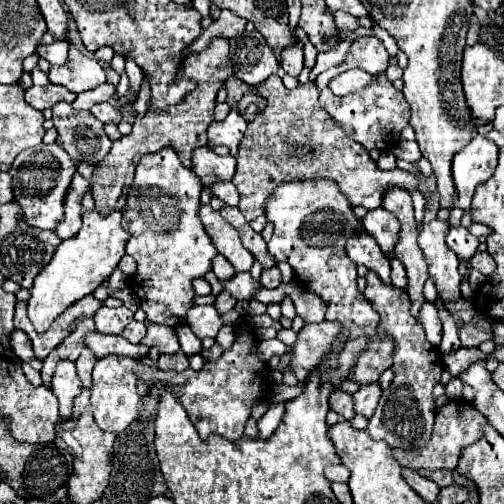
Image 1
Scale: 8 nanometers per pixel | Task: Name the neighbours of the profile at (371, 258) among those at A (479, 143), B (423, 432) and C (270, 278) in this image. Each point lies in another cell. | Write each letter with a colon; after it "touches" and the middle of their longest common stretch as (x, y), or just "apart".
A: apart
B: touches (381, 280)
C: apart

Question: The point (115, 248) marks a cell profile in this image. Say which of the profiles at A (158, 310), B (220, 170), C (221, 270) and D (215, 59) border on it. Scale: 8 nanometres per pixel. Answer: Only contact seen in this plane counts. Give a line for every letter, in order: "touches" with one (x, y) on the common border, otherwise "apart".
A: touches (125, 230)
B: apart
C: apart
D: touches (108, 212)

